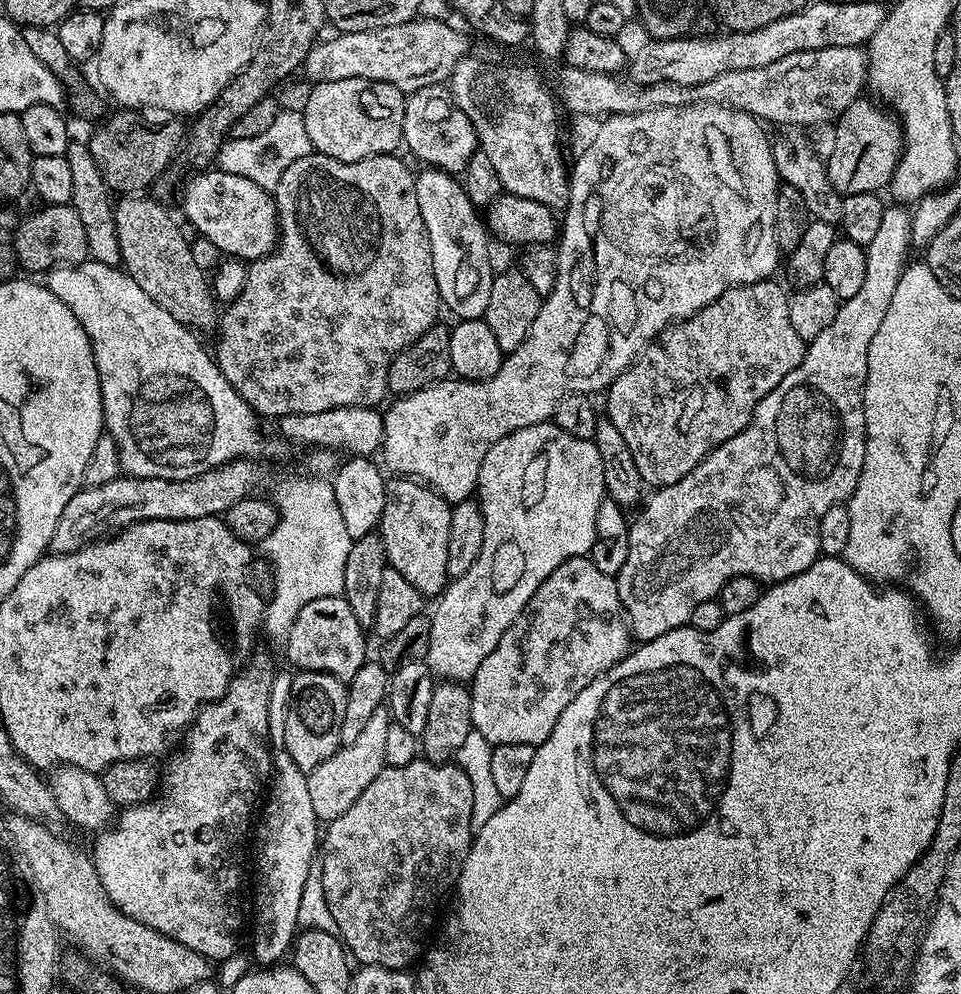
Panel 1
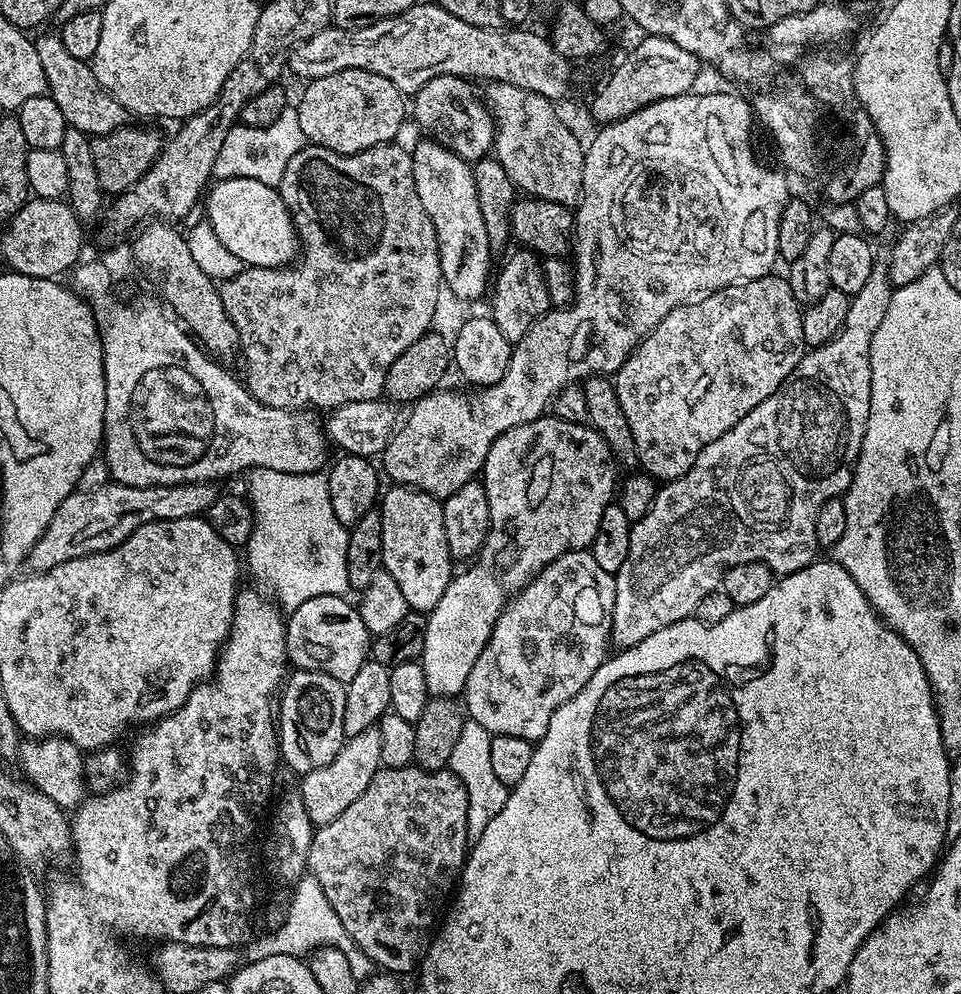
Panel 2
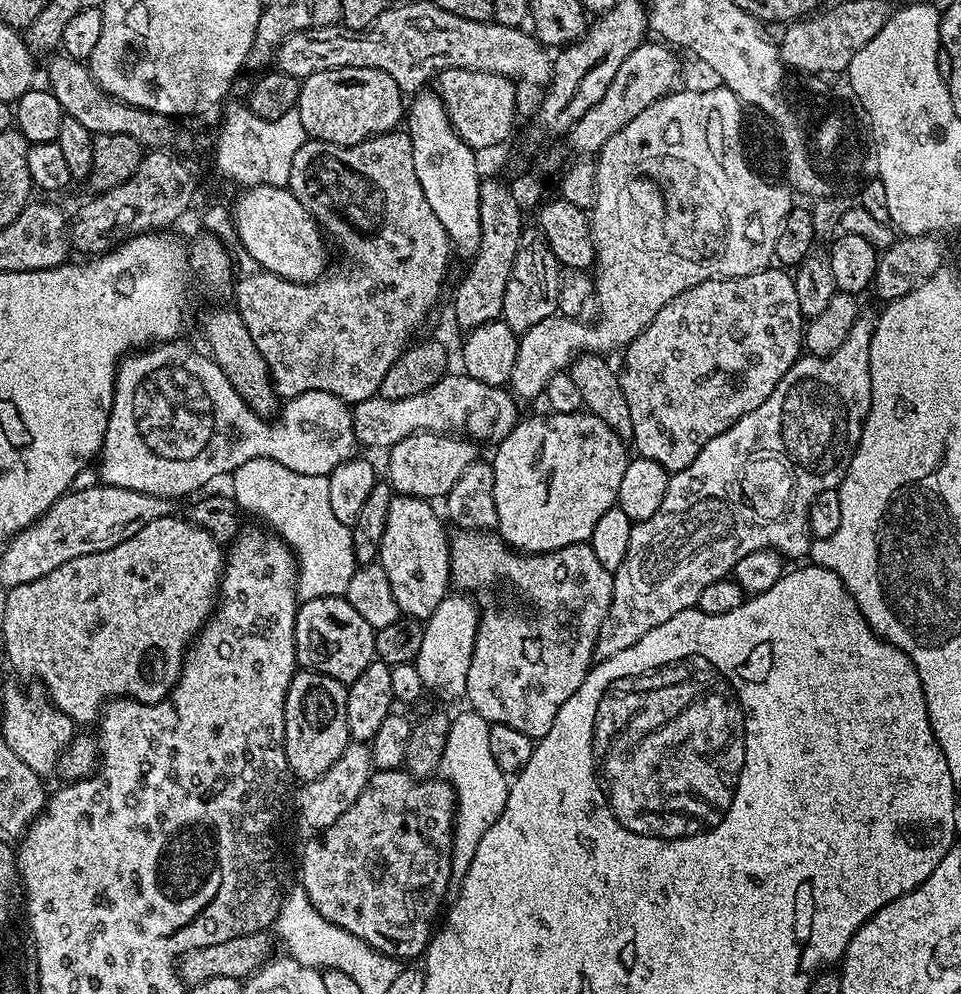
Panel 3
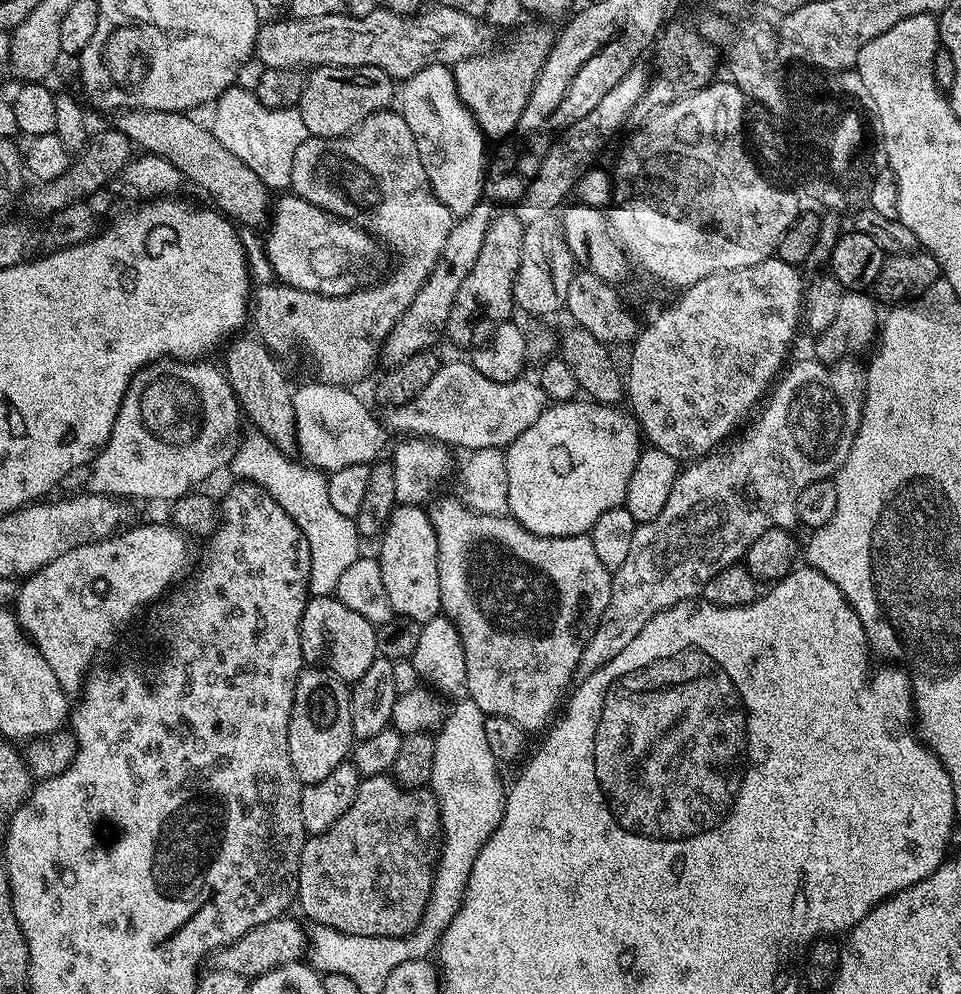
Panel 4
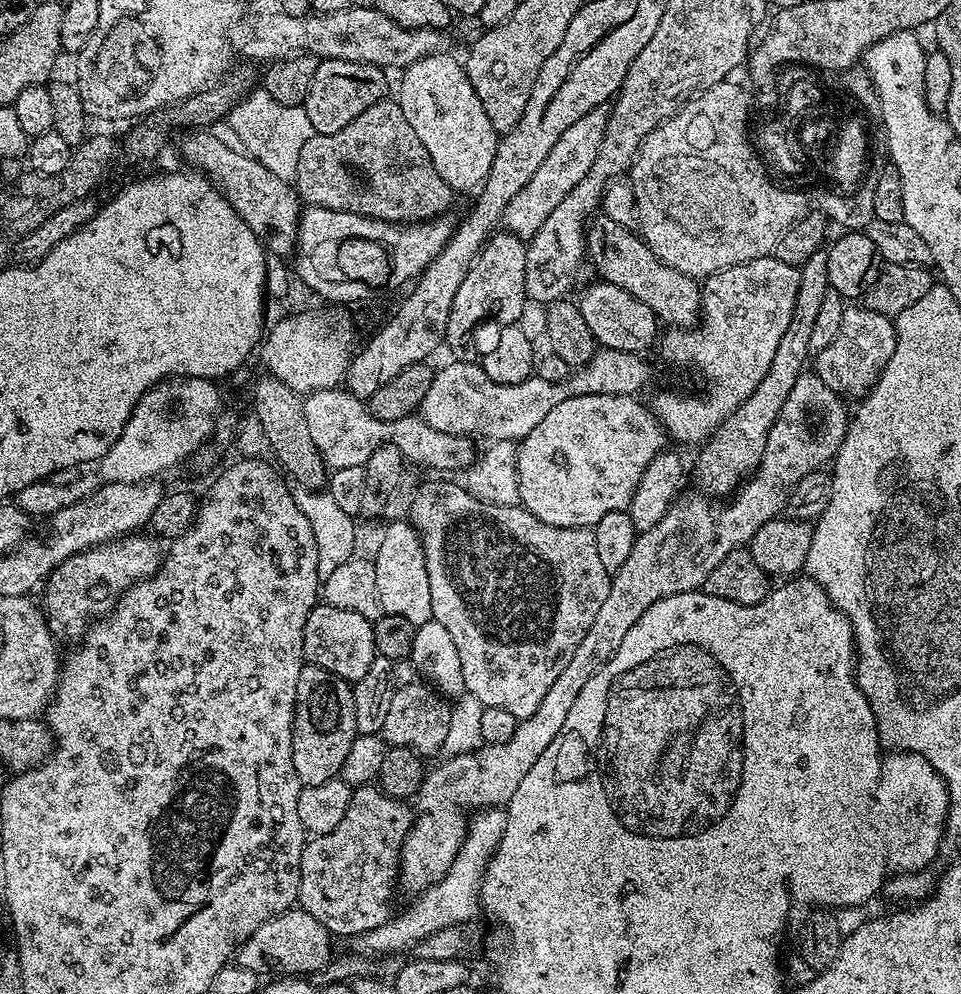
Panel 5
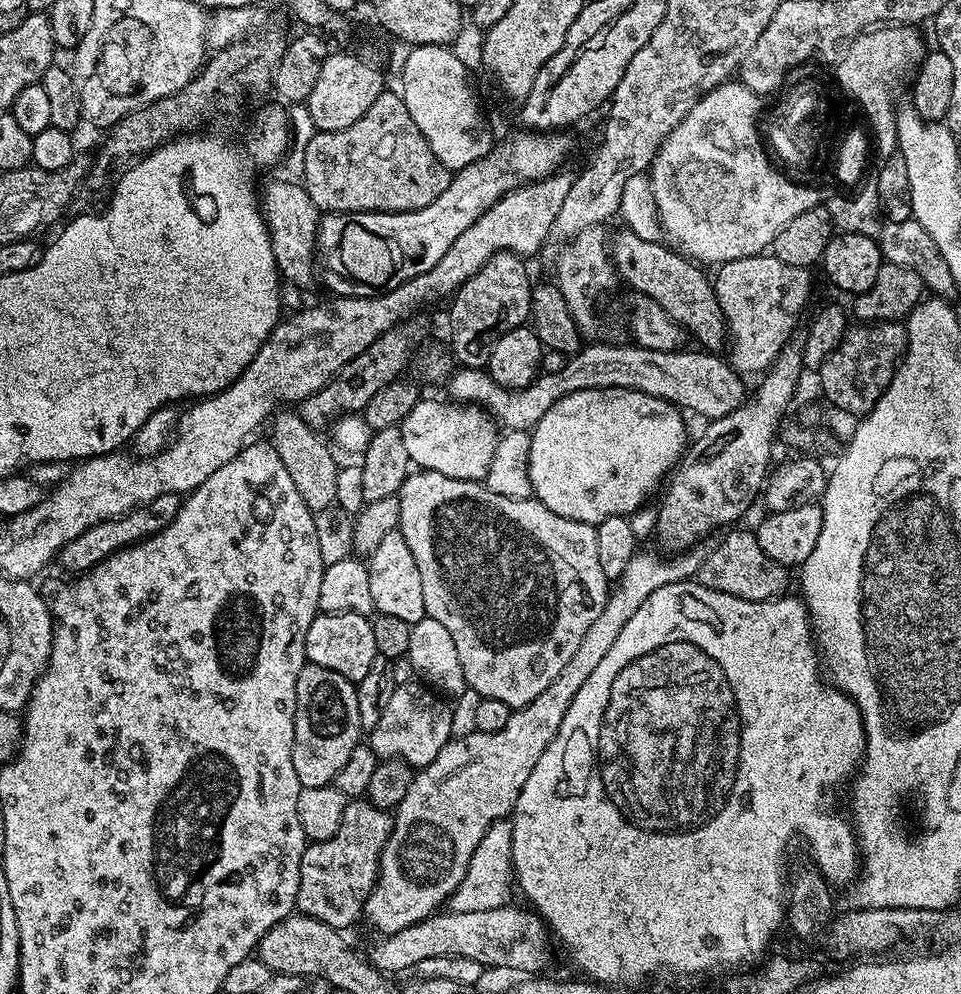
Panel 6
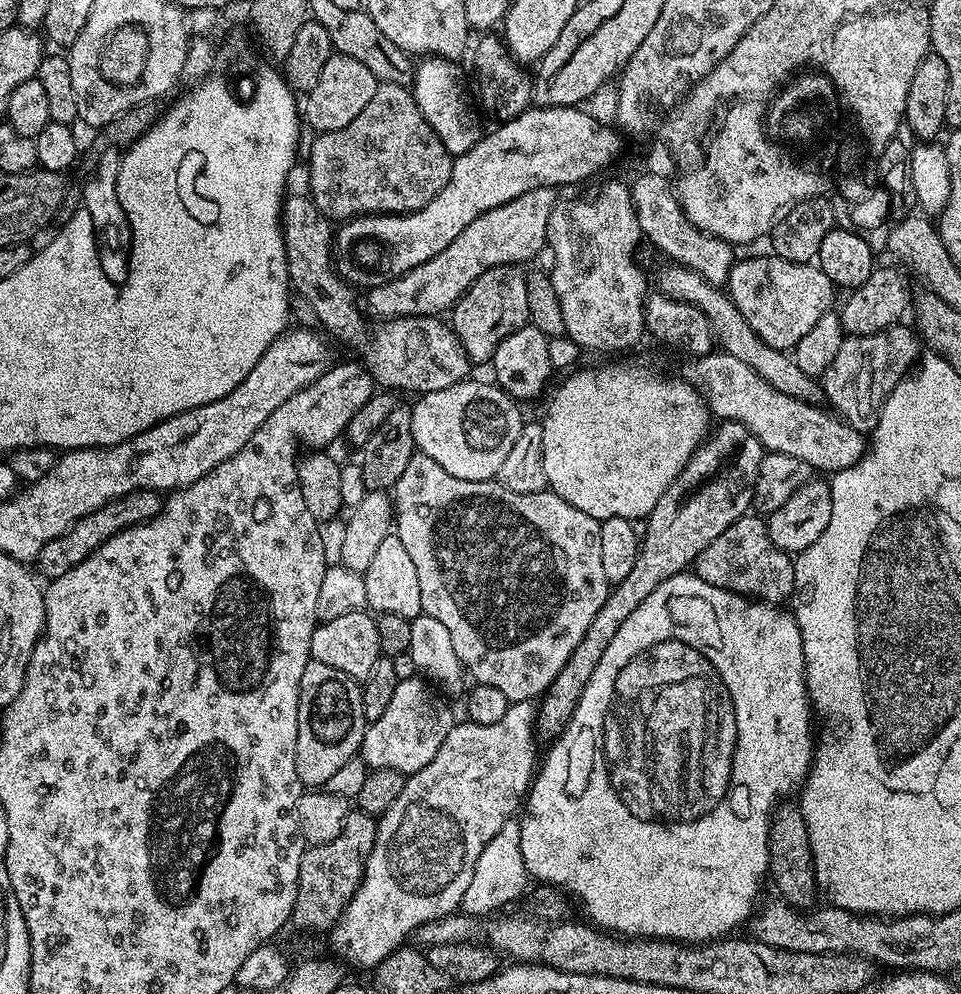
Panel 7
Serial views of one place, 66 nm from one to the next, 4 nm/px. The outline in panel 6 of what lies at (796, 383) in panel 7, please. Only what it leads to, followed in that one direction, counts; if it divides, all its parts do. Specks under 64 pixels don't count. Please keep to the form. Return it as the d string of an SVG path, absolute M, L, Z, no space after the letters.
M629 230L621 231L613 240L612 237L610 240L610 255L612 257L612 265L616 268L617 277L623 283L625 280L633 288L631 290L633 293L646 298L654 298L654 302L658 302L658 306L662 306L662 310L666 310L666 314L670 314L670 318L674 318L691 339L693 336L700 343L697 345L701 349L713 354L719 353L721 351L720 347L723 344L725 347L726 341L729 339L728 323L724 320L724 315L720 309L713 281L709 277L708 280L704 277L705 269L699 263L693 262L687 256L673 250L667 243L647 241L643 238L638 238L637 234Z

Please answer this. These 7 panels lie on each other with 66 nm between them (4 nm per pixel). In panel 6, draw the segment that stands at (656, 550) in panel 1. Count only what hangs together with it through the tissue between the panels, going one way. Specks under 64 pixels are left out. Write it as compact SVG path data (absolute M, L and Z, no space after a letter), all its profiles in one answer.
M696 550L681 551L676 555L661 554L656 552L637 551L634 558L630 558L630 566L626 566L626 570L620 576L618 583L609 591L608 601L602 610L602 614L598 614L598 618L594 618L590 630L586 630L586 638L582 638L578 650L574 650L574 658L570 658L570 662L566 662L566 666L562 666L562 674L558 674L558 678L554 682L550 682L550 686L546 690L542 690L542 694L538 694L538 698L534 698L534 702L530 702L524 708L517 708L512 713L510 722L506 722L506 726L502 726L500 732L467 732L465 736L456 736L448 741L446 746L442 746L438 758L434 758L434 762L430 762L424 768L419 769L413 775L410 782L410 791L406 793L406 798L402 798L402 802L394 809L394 819L392 822L392 833L386 842L386 846L380 855L380 872L376 876L376 884L372 888L371 894L368 895L368 901L364 903L363 919L368 920L368 924L374 931L380 932L384 936L393 936L398 930L406 930L406 926L410 926L414 922L424 920L432 915L441 907L440 904L447 901L454 894L454 890L458 890L458 886L462 882L462 878L466 876L466 866L470 862L470 858L474 858L474 850L478 850L478 842L482 842L482 838L486 834L486 830L490 830L490 826L494 826L494 822L511 817L513 808L518 802L518 794L522 794L522 786L526 786L526 778L530 778L530 770L534 770L534 766L538 766L538 758L542 758L542 750L546 750L546 746L550 746L550 742L554 738L554 734L558 734L558 730L562 726L562 718L566 718L566 710L570 710L570 702L574 702L574 694L578 694L578 690L582 690L586 678L590 678L590 674L594 674L598 662L602 662L602 658L606 658L610 646L614 646L614 638L618 638L618 634L622 634L622 626L626 626L626 622L630 622L630 617L634 614L634 610L638 610L638 606L642 606L642 602L646 602L646 598L650 598L650 594L654 594L654 590L662 590L662 586L673 584L674 582L682 582L683 580L691 580L700 571L701 553Z

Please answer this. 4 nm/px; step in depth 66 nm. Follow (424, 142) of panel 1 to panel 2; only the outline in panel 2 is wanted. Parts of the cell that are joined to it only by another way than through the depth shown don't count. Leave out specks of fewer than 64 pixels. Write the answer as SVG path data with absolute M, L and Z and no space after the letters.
M442 74L430 78L430 82L426 82L426 86L422 86L414 94L413 102L410 104L410 112L416 115L416 120L425 128L425 133L431 134L439 143L446 148L451 148L454 154L458 154L464 160L475 162L483 160L493 151L497 127L496 121L492 118L489 105L483 99L476 97L476 92L472 89L473 81L462 76L451 76L450 74Z

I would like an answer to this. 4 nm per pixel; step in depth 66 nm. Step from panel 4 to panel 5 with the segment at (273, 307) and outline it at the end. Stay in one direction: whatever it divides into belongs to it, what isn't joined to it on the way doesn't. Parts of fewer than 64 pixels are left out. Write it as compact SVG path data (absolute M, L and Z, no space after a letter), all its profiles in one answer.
M385 98L374 102L350 126L334 134L314 135L298 159L294 187L301 201L313 208L329 208L391 224L416 224L449 211L454 193L418 142L399 103Z

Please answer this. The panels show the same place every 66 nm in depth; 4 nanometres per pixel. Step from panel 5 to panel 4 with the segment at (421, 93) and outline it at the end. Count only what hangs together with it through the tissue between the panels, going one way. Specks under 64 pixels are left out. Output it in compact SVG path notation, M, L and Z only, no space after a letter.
M431 64L410 79L403 81L398 88L398 111L406 118L406 126L410 126L410 134L414 134L414 142L418 142L418 154L422 158L422 166L426 166L426 178L430 178L430 186L440 201L448 207L453 217L468 216L476 204L481 203L484 191L484 178L490 163L489 145L480 131L470 110L462 102L456 89L452 68L447 64Z

